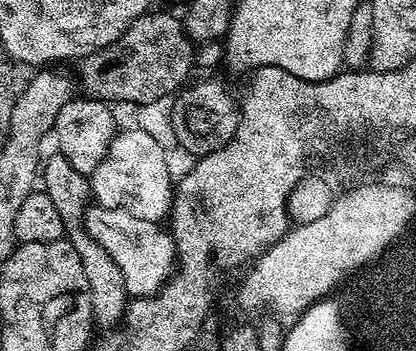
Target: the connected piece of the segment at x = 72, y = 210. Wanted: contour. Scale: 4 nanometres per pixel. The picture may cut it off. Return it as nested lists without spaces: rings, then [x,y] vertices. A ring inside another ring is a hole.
[[[53,152],[42,162],[42,190],[50,196],[58,216],[62,219],[67,241],[72,243],[74,252],[78,252],[78,258],[82,260],[86,280],[90,284],[95,325],[108,326],[107,328],[119,327],[124,321],[125,312],[128,311],[130,299],[126,292],[126,280],[122,280],[122,272],[118,269],[118,264],[114,264],[114,259],[106,253],[106,248],[102,248],[102,244],[98,244],[98,240],[94,240],[94,236],[90,236],[84,227],[84,217],[93,201],[89,175],[78,172],[78,168],[74,168],[74,164],[70,164],[70,160],[66,160],[64,154]]]

